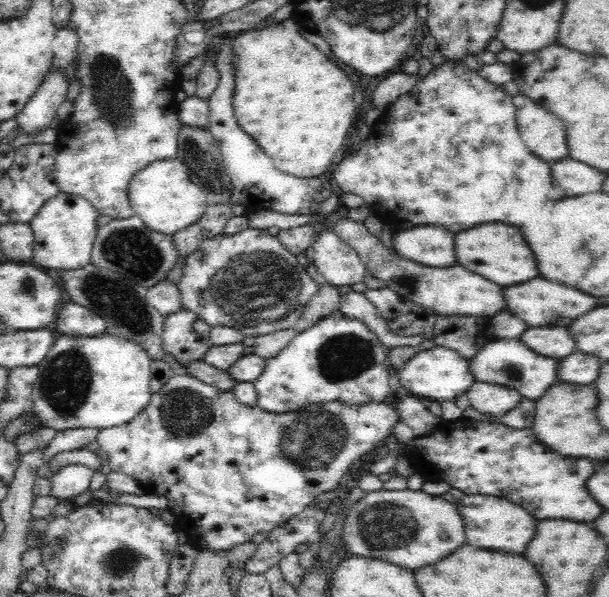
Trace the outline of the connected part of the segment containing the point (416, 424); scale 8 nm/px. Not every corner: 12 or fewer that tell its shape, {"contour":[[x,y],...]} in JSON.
{"contour":[[401,397],[394,408],[416,437],[429,435],[442,423],[426,401]]}

